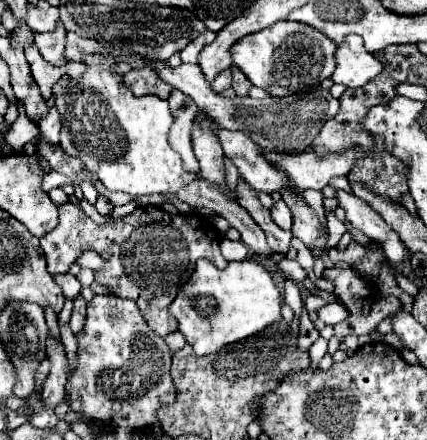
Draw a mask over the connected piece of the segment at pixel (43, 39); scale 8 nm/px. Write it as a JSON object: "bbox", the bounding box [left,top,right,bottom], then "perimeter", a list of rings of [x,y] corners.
{"bbox":[35,21,67,65],"perimeter":[[[57,21],[57,29],[51,33],[35,33],[35,43],[39,47],[39,53],[43,59],[51,65],[63,65],[67,59],[63,59],[63,49],[65,49],[65,27],[61,21]]]}

